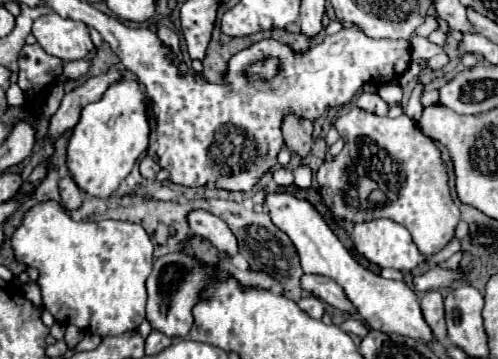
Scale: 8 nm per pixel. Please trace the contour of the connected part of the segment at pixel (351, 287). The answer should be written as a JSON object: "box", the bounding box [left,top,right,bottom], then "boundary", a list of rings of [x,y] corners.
{"box":[266,193,434,343],"boundary":[[[272,193],[266,197],[266,205],[270,207],[270,217],[274,225],[280,227],[296,245],[304,273],[314,273],[314,275],[324,275],[324,277],[334,279],[344,289],[348,299],[356,305],[360,317],[364,317],[370,329],[412,337],[422,343],[434,341],[432,329],[424,321],[424,315],[420,311],[416,293],[410,287],[406,287],[406,283],[402,281],[390,281],[390,279],[384,279],[364,269],[348,253],[348,249],[340,243],[340,239],[326,225],[322,215],[308,201],[296,199],[294,195],[288,195],[288,193],[282,193],[282,195]]]}

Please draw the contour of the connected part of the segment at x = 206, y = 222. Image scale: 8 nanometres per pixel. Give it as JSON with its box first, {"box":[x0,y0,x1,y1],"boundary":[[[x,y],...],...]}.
{"box":[188,211,238,257],"boundary":[[[192,211],[188,215],[188,223],[194,235],[208,239],[218,251],[224,251],[230,257],[238,255],[238,241],[220,217],[206,211]]]}

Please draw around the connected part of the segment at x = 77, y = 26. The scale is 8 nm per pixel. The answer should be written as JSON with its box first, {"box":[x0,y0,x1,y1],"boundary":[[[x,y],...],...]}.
{"box":[32,13,96,61],"boundary":[[[58,13],[38,17],[32,25],[32,35],[48,55],[60,57],[62,61],[84,59],[96,49],[82,21],[62,19]]]}

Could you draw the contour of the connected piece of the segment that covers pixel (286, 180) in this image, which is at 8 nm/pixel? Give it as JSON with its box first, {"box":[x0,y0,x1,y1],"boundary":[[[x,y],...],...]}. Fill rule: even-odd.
{"box":[274,167,294,187],"boundary":[[[278,167],[278,169],[274,171],[274,181],[276,181],[278,185],[282,185],[282,187],[288,187],[288,185],[294,183],[294,175],[292,175],[290,169],[286,169],[286,167]]]}

